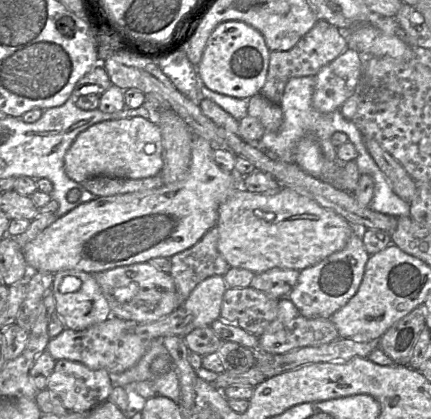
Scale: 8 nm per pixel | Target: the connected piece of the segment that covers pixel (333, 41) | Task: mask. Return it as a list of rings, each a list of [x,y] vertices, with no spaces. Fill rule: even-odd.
[[[318,19],[316,24],[297,42],[294,47],[287,51],[271,51],[266,82],[261,90],[261,94],[269,101],[279,104],[283,96],[285,86],[290,79],[296,77],[315,76],[322,67],[332,62],[346,49],[347,41],[345,33],[326,20]]]

